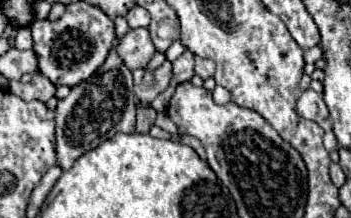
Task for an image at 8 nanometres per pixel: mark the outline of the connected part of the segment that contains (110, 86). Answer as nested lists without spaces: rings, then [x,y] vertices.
[[[125,17],[115,19],[117,43],[109,51],[105,63],[91,75],[91,79],[73,87],[71,93],[61,99],[55,107],[55,127],[57,127],[57,163],[61,169],[69,169],[79,155],[99,147],[103,141],[111,139],[115,133],[133,133],[135,131],[135,91],[131,69],[125,67],[123,59],[117,53],[117,45],[123,35],[129,31]]]

